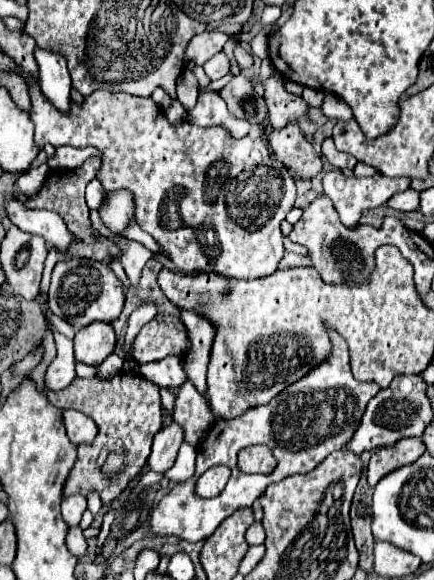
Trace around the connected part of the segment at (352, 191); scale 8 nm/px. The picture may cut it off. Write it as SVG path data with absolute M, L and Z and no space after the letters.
M333 170L333 172L327 172L323 176L323 194L333 200L335 208L337 208L337 212L341 216L341 222L351 228L351 226L359 224L361 212L365 208L371 210L371 208L377 208L381 204L387 204L387 200L393 194L407 190L409 182L411 182L411 178L387 178L387 176L379 174L379 172L375 176L371 176L371 178L357 178L357 176L347 178L347 176L343 176L341 170Z

